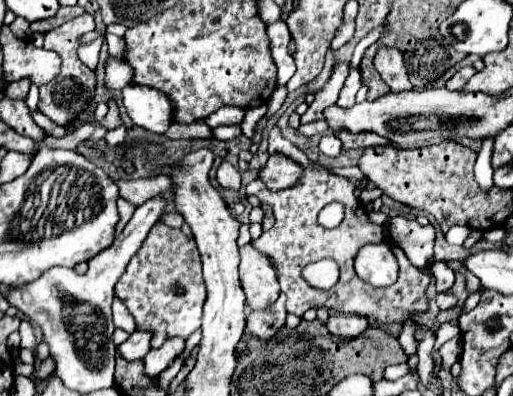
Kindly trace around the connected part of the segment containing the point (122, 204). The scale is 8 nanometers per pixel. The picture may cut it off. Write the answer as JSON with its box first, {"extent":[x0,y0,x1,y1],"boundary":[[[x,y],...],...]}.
{"extent":[116,197,135,236],"boundary":[[[119,197],[119,199],[117,199],[117,206],[120,215],[120,220],[119,223],[117,224],[116,236],[121,233],[127,221],[131,219],[133,211],[135,211],[135,205],[133,205],[133,203],[129,203],[129,201],[125,201],[123,197]]]}

